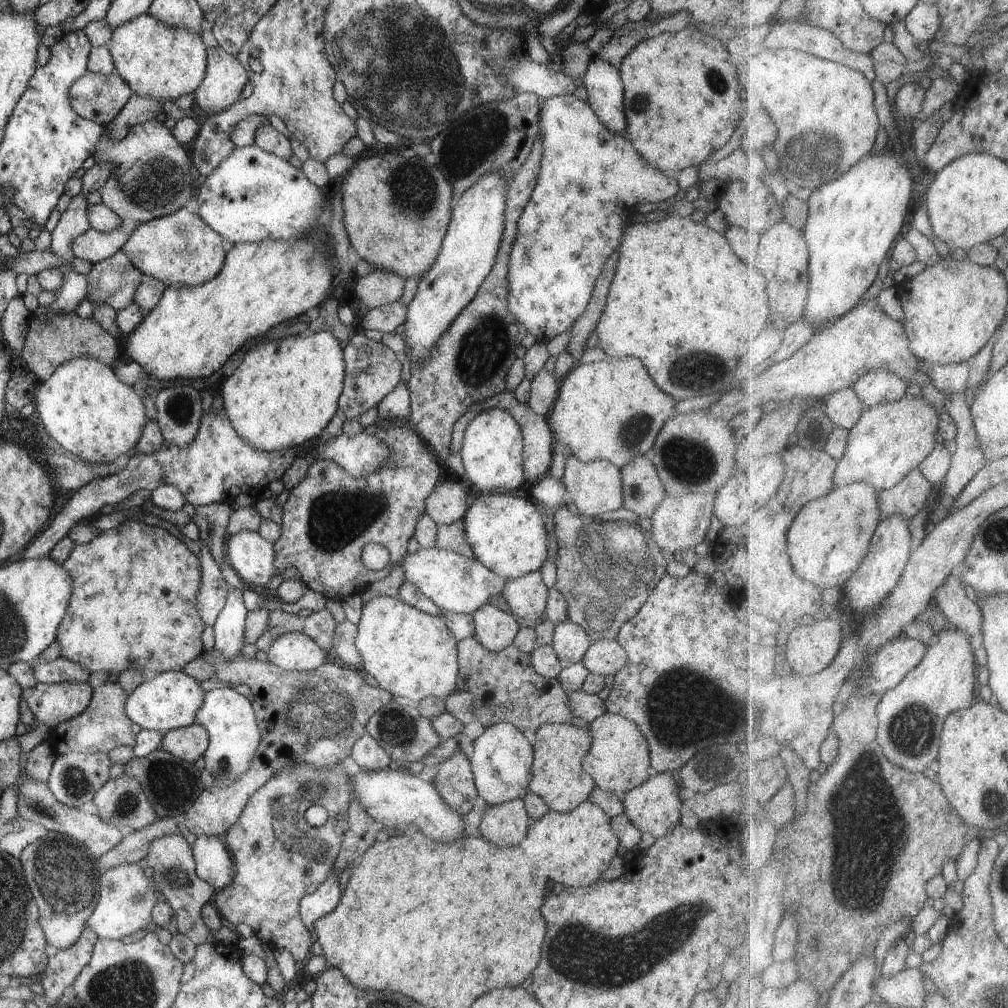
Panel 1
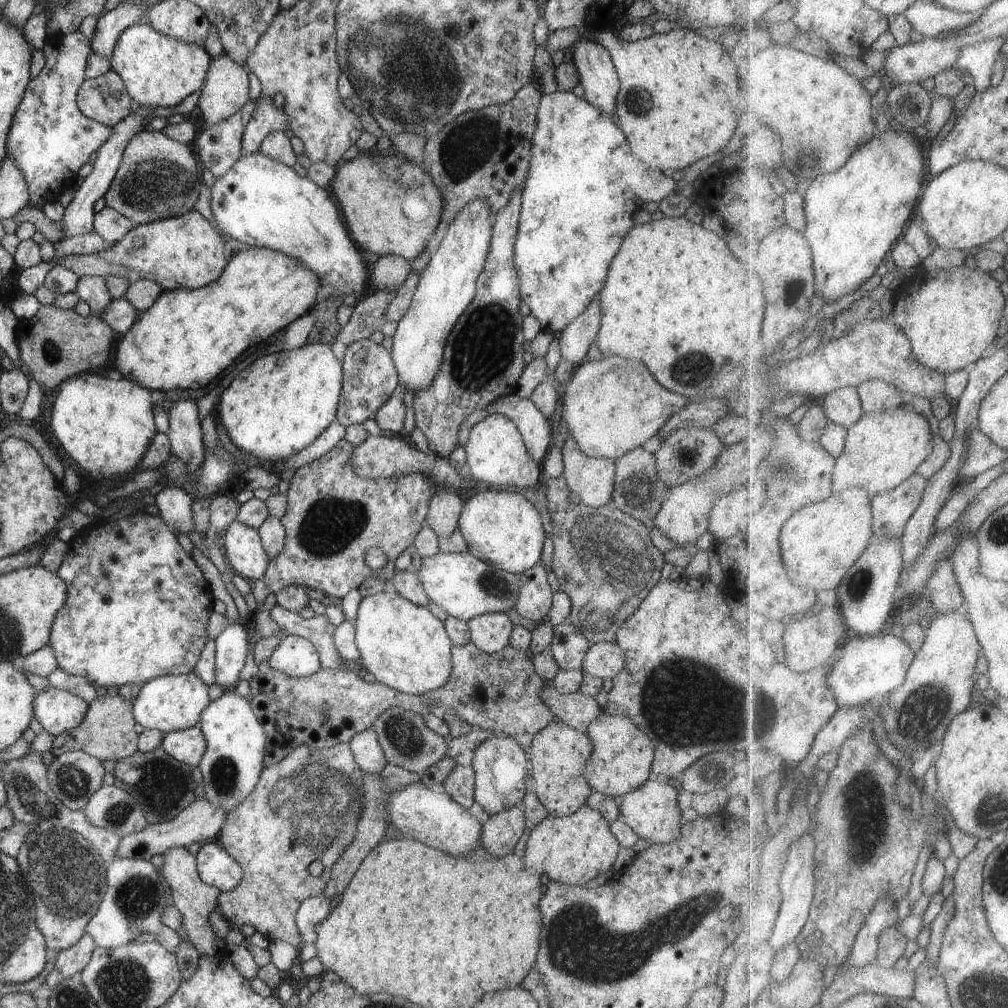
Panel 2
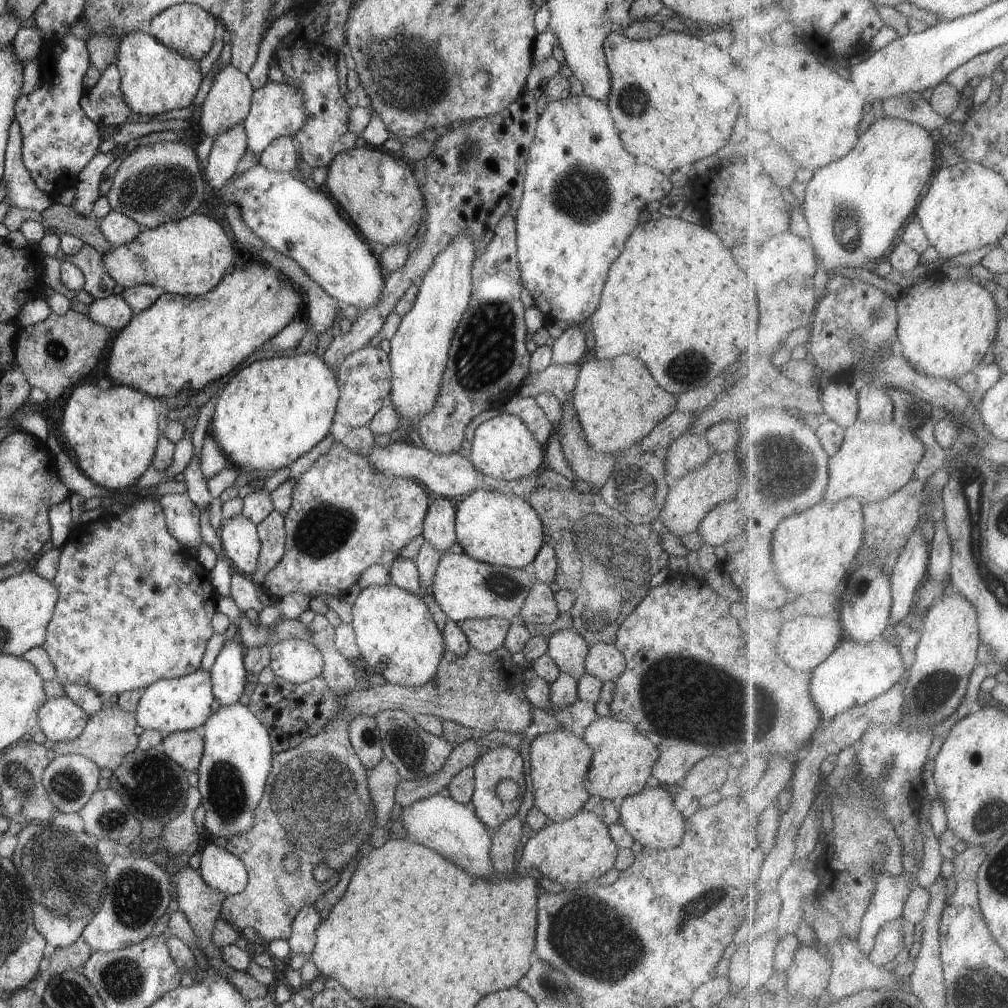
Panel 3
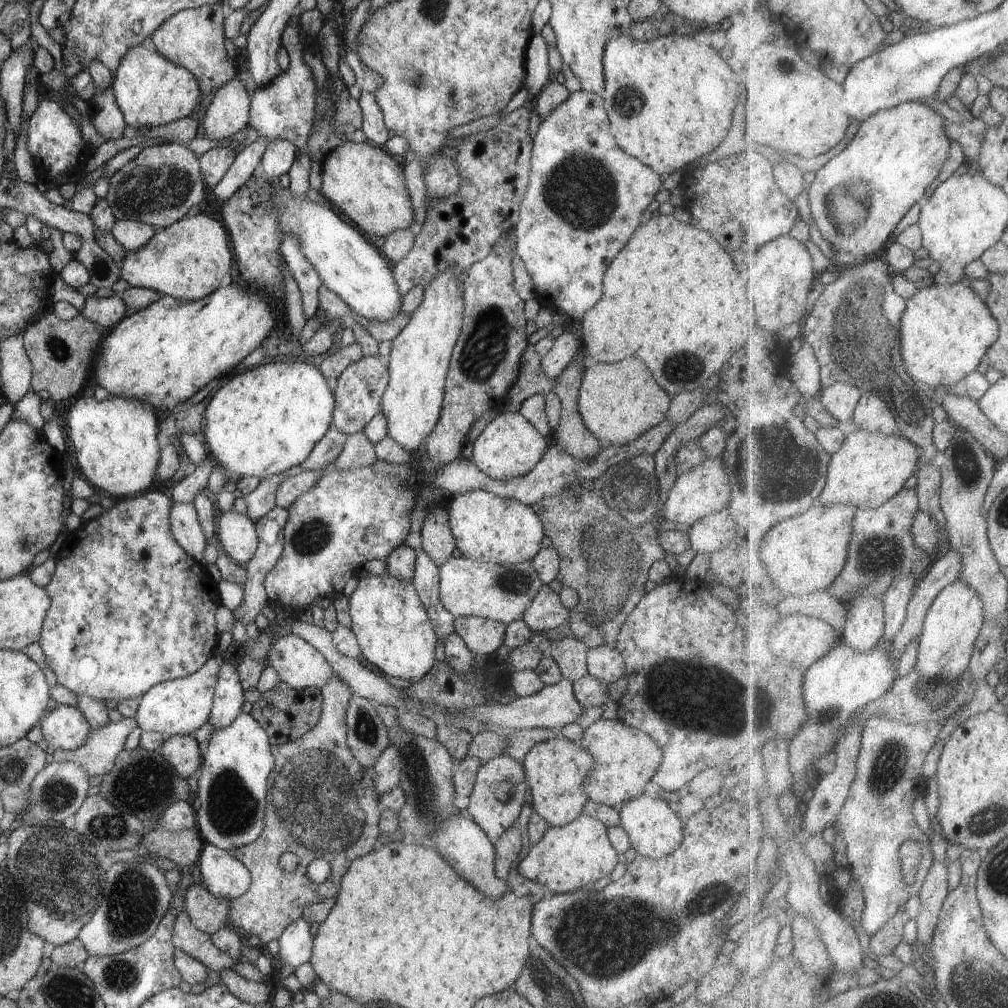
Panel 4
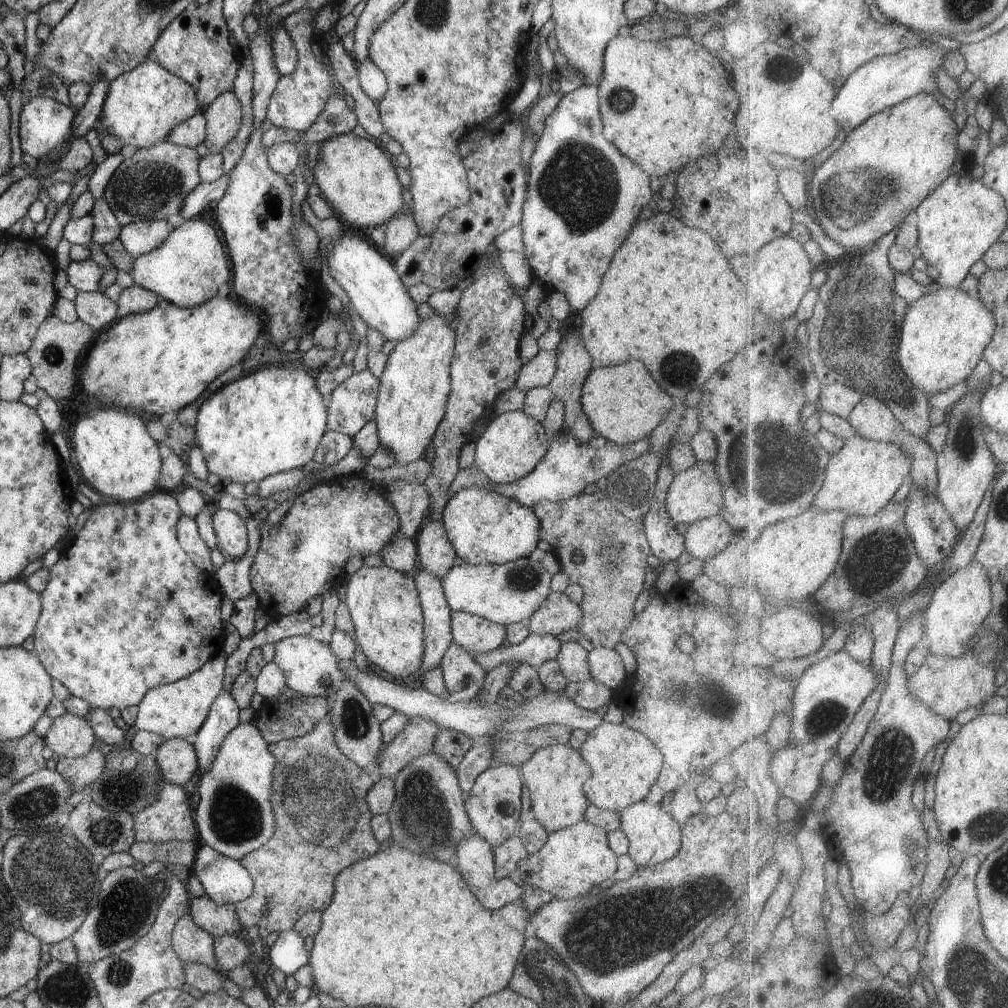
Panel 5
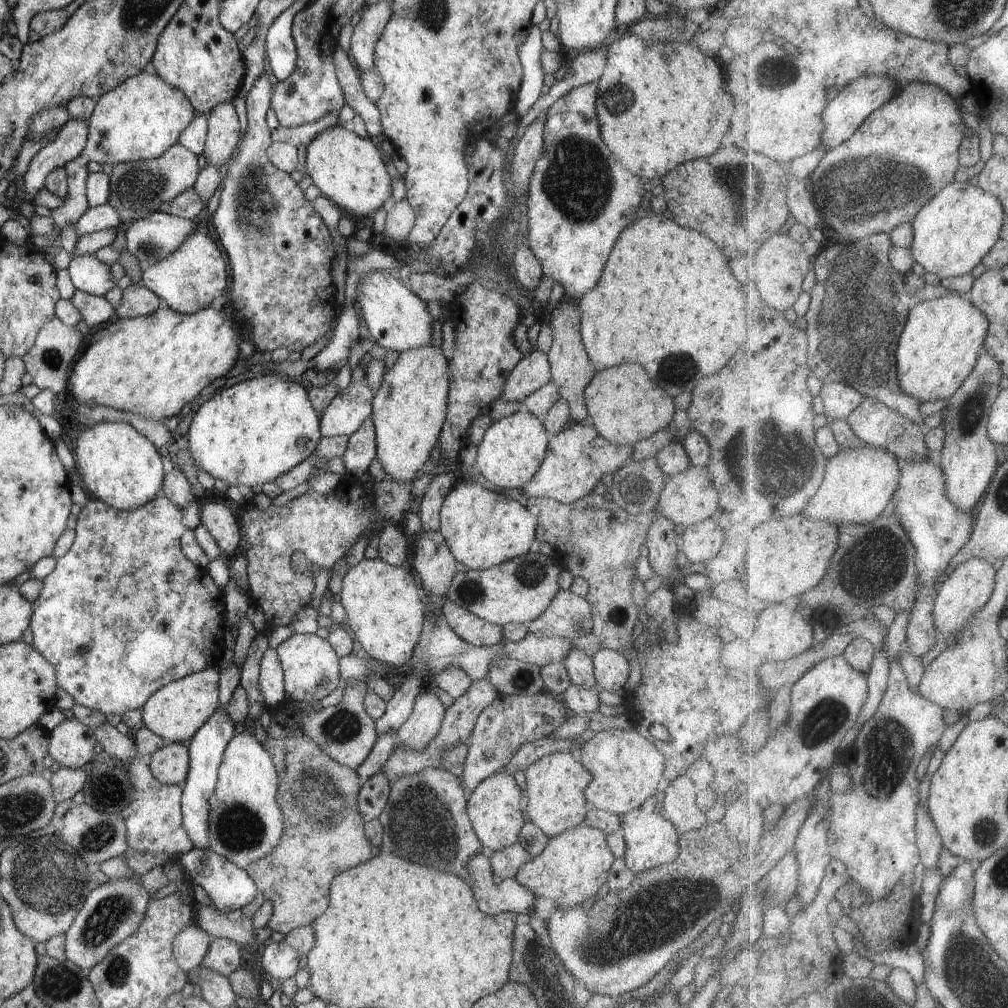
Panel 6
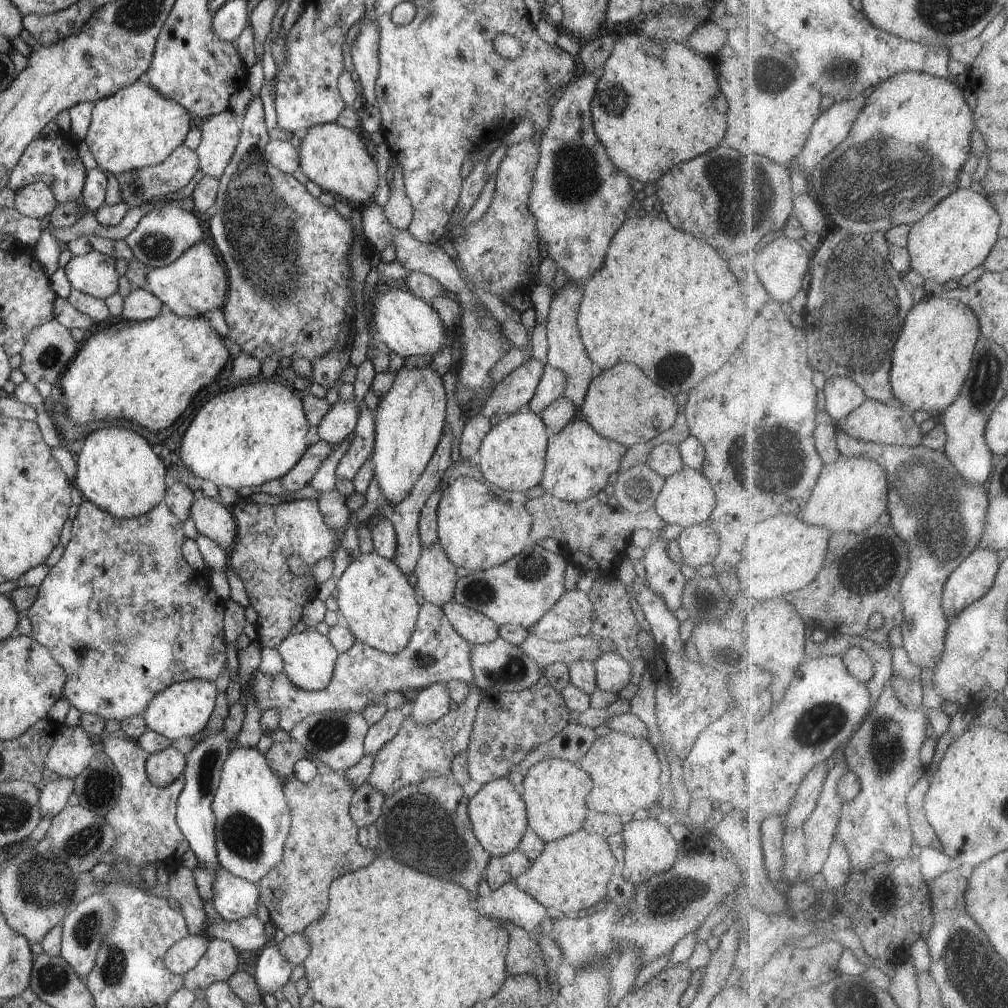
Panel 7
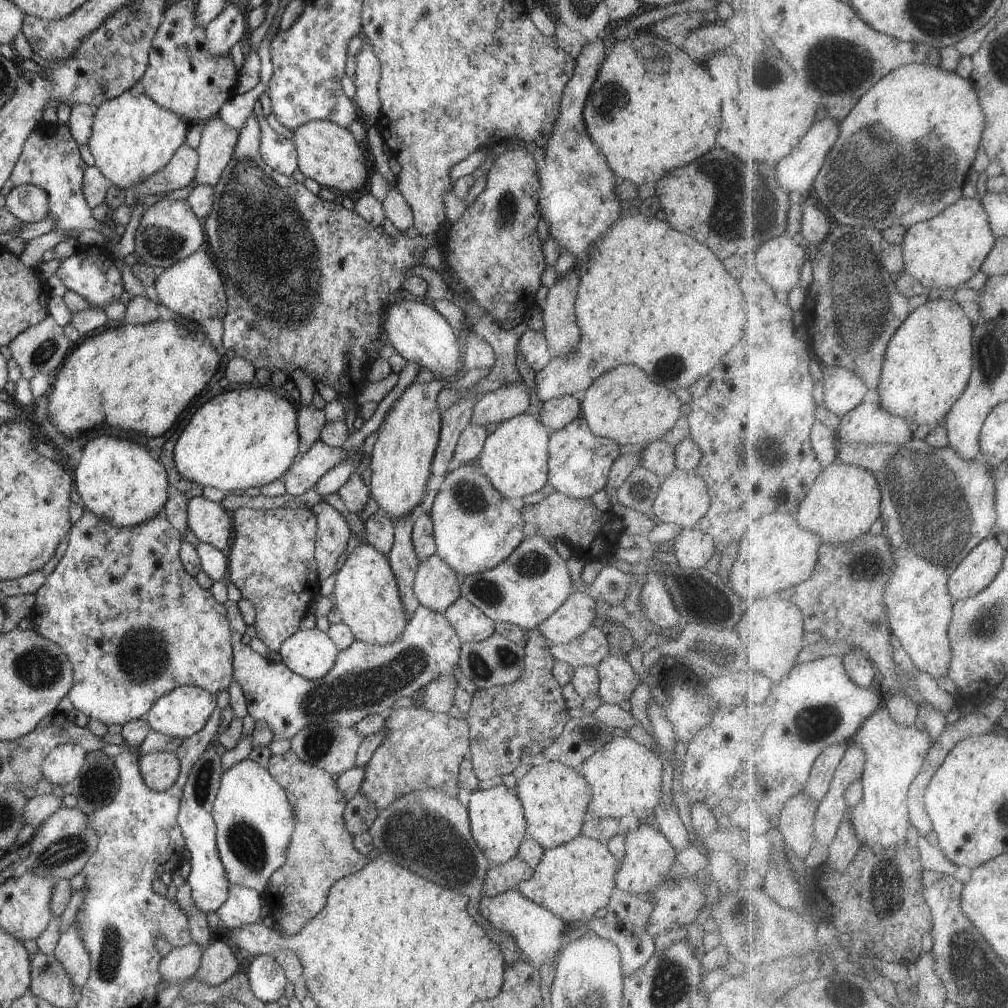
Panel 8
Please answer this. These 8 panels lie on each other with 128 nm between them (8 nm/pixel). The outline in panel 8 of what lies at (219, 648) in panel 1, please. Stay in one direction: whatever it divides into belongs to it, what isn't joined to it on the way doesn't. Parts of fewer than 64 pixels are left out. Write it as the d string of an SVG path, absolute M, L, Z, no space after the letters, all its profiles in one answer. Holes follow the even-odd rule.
M209 746L202 756L194 763L183 788L180 810L177 816L178 824L185 838L185 848L190 853L190 868L188 886L191 888L193 903L197 910L203 913L216 912L229 897L229 882L225 878L225 868L219 857L217 847L217 826L213 819L212 807L218 794L221 781L221 748Z

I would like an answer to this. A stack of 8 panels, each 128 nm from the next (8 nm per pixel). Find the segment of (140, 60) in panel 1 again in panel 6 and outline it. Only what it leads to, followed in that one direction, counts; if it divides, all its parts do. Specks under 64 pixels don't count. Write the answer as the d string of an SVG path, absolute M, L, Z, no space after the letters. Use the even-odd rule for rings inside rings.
M145 71L136 76L127 78L110 92L104 93L97 101L88 120L88 134L84 150L66 164L65 169L68 175L68 194L58 208L52 209L50 217L55 220L56 226L63 229L68 224L75 222L87 211L88 202L86 196L85 180L88 176L87 164L99 162L101 165L108 164L115 167L120 163L149 161L162 156L166 150L178 143L182 131L191 123L196 111L192 108L190 101L182 94L181 90L164 82L156 73L147 74Z

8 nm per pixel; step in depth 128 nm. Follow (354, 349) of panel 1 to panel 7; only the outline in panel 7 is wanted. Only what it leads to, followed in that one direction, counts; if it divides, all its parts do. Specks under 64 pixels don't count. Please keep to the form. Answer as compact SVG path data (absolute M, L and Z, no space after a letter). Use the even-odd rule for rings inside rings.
M356 399L338 401L330 407L317 426L318 436L333 447L339 445L355 429L359 410Z

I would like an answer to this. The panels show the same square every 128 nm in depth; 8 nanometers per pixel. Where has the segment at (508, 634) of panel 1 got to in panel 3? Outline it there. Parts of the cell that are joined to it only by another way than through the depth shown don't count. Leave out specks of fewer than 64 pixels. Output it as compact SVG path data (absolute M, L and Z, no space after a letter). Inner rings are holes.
M490 617L466 619L460 621L459 625L472 649L489 653L503 646L511 623L498 617Z

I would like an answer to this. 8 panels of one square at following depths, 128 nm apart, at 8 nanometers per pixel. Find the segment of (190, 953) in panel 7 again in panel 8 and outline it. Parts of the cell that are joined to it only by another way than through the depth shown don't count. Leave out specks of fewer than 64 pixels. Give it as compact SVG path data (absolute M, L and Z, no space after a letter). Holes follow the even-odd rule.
M192 942L184 947L175 947L161 959L159 973L164 984L186 984L196 974L201 965L204 947Z

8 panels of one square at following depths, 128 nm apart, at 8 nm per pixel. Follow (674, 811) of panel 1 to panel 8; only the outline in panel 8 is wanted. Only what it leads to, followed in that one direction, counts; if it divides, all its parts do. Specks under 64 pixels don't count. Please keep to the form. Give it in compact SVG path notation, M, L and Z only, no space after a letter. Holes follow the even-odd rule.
M641 824L635 832L625 835L625 855L621 867L615 874L617 889L633 895L650 894L662 885L671 874L670 868L676 861L676 850L670 841L652 826Z

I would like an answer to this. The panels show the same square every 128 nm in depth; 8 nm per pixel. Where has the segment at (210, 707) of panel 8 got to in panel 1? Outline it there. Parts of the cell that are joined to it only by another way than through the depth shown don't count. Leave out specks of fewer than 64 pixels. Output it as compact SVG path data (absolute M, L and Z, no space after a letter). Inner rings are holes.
M166 671L147 679L129 694L125 713L142 729L160 731L176 730L195 722L195 714L204 702L206 692L200 683L184 671Z

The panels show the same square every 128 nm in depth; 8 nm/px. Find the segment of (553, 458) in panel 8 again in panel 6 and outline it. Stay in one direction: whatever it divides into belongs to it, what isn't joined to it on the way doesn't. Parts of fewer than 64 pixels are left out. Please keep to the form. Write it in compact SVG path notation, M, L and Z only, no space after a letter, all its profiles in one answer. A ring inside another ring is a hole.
M575 421L558 434L550 436L547 446L547 455L539 466L539 471L520 490L520 494L515 493L518 498L523 500L528 497L542 497L559 503L573 503L592 493L602 476L614 474L627 464L633 451L630 445L608 442L590 423Z

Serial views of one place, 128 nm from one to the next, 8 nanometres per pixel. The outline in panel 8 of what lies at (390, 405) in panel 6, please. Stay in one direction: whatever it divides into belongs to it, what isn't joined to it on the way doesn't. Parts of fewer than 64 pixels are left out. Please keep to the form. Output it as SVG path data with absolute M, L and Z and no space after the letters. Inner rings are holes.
M438 378L424 384L408 385L383 419L384 425L380 428L371 454L369 491L379 509L392 520L419 511L424 500L443 417L437 396L446 384L448 378L446 381Z

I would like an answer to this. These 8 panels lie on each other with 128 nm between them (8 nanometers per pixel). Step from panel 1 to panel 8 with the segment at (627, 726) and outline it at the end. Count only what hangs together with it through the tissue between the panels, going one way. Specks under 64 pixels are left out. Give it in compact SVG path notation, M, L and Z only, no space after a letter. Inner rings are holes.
M617 734L612 742L586 760L579 772L591 788L589 818L620 819L632 815L642 822L652 816L654 808L661 803L662 761L630 736Z

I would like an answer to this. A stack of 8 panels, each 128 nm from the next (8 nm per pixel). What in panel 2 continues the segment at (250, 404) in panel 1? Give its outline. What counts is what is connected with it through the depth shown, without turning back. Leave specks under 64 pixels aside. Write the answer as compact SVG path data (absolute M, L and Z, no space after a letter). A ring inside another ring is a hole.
M302 345L297 349L275 352L255 360L222 392L216 409L220 412L220 422L234 446L256 457L264 465L277 467L312 444L336 420L342 381L342 363L334 357L328 345Z

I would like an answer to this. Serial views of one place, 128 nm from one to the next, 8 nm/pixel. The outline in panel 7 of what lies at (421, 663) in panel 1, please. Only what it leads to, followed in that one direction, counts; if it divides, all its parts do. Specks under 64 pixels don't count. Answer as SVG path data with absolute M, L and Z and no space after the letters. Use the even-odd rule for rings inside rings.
M378 519L370 528L374 551L355 555L355 559L338 571L336 587L338 614L358 643L376 650L399 653L413 635L419 608L416 588L410 586L407 576L394 564L397 540L392 523Z

